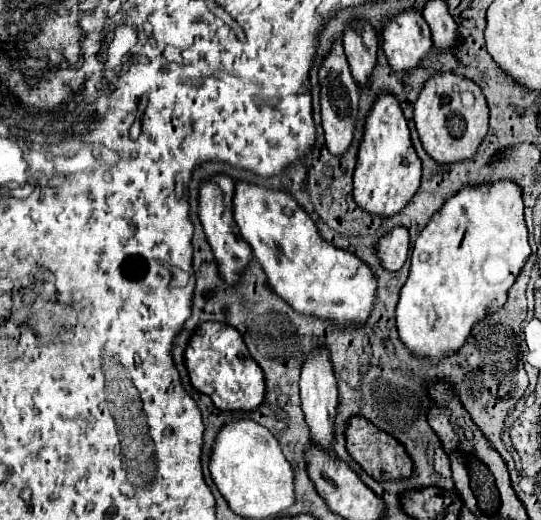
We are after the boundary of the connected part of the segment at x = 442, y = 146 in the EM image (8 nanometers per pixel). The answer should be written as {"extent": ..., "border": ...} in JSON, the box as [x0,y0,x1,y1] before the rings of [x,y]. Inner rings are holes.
{"extent":[413,73,489,165],"border":[[[453,73],[431,77],[421,89],[421,95],[415,101],[413,109],[415,109],[415,125],[417,125],[421,145],[429,153],[429,157],[433,157],[441,165],[473,159],[489,129],[489,109],[485,103],[485,95],[473,81]],[[455,85],[459,91],[453,91]],[[461,91],[469,91],[475,95],[473,107],[461,105],[461,97],[459,97]]]}

